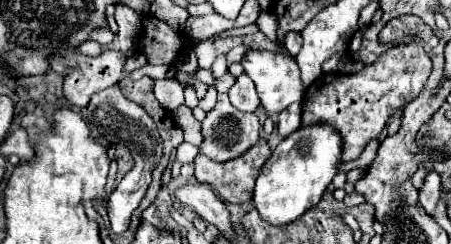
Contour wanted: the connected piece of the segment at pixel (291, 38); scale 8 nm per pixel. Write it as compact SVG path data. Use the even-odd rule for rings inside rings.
M287 33L284 39L284 47L291 55L295 57L302 47L302 42L300 33Z

